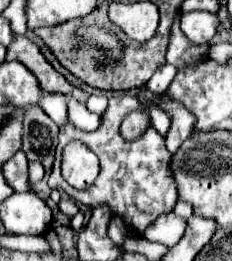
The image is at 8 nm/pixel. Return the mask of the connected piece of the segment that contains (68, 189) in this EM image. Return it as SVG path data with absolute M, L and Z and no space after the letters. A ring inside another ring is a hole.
M122 94L122 96L112 96L108 100L108 108L102 114L102 122L100 122L98 130L84 132L84 130L76 128L72 122L66 122L60 128L60 142L56 148L56 158L54 158L54 166L52 166L48 184L50 184L50 188L60 186L78 204L86 204L90 208L94 208L98 202L106 202L114 214L120 214L126 220L126 224L134 226L138 232L144 232L144 228L156 216L170 212L174 208L174 204L178 202L178 190L176 190L176 182L172 178L172 168L170 168L172 154L166 150L164 138L154 128L148 128L144 132L144 136L134 142L124 142L124 138L120 136L118 126L122 122L124 114L128 114L130 110L136 110L136 108L140 108L140 102L134 96ZM72 140L86 142L88 148L100 160L98 178L86 190L78 190L74 186L70 186L68 182L62 182L60 154L62 154L62 148Z

